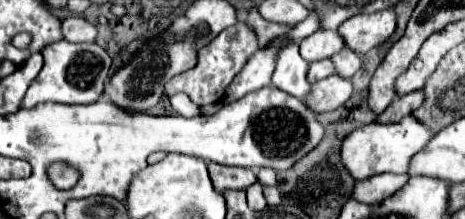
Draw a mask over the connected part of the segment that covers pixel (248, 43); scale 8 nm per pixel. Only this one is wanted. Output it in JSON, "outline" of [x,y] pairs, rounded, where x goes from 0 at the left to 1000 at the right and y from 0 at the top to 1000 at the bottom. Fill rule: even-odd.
{"outline":[[[510,96],[510,114],[475,142],[454,196],[445,196],[441,215],[432,215],[428,251],[424,251],[424,297],[415,315],[406,315],[406,324],[372,352],[355,388],[355,425],[368,443],[372,425],[394,416],[428,489],[467,470],[467,461],[480,452],[484,406],[501,370],[501,352],[527,306],[527,279],[535,279],[535,260],[553,233],[553,215],[557,215],[553,151],[527,96]]]}

